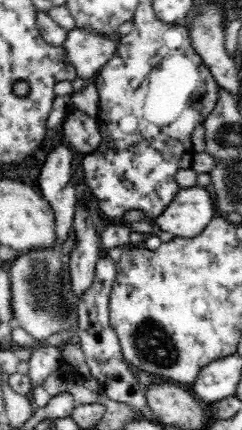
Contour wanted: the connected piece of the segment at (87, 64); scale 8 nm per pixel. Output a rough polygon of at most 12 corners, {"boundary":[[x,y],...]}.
{"boundary":[[76,27],[62,47],[77,77],[94,78],[117,51],[117,36]]}

